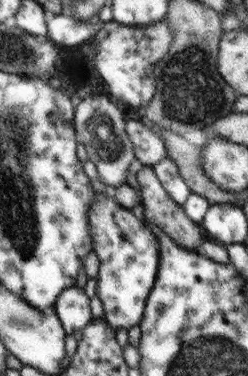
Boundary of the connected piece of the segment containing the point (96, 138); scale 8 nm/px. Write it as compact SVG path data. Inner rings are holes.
M89 96L76 106L73 126L77 139L87 149L88 158L95 164L101 180L112 190L126 184L129 166L135 160L134 146L126 131L122 105L110 96Z

